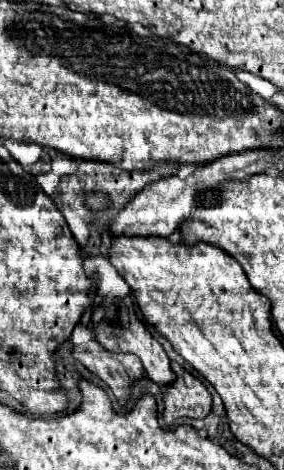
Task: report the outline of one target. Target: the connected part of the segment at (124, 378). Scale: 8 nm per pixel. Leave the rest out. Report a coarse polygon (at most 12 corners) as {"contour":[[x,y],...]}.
{"contour":[[95,340],[73,346],[73,358],[103,378],[123,406],[143,376],[133,354],[115,354]]}

